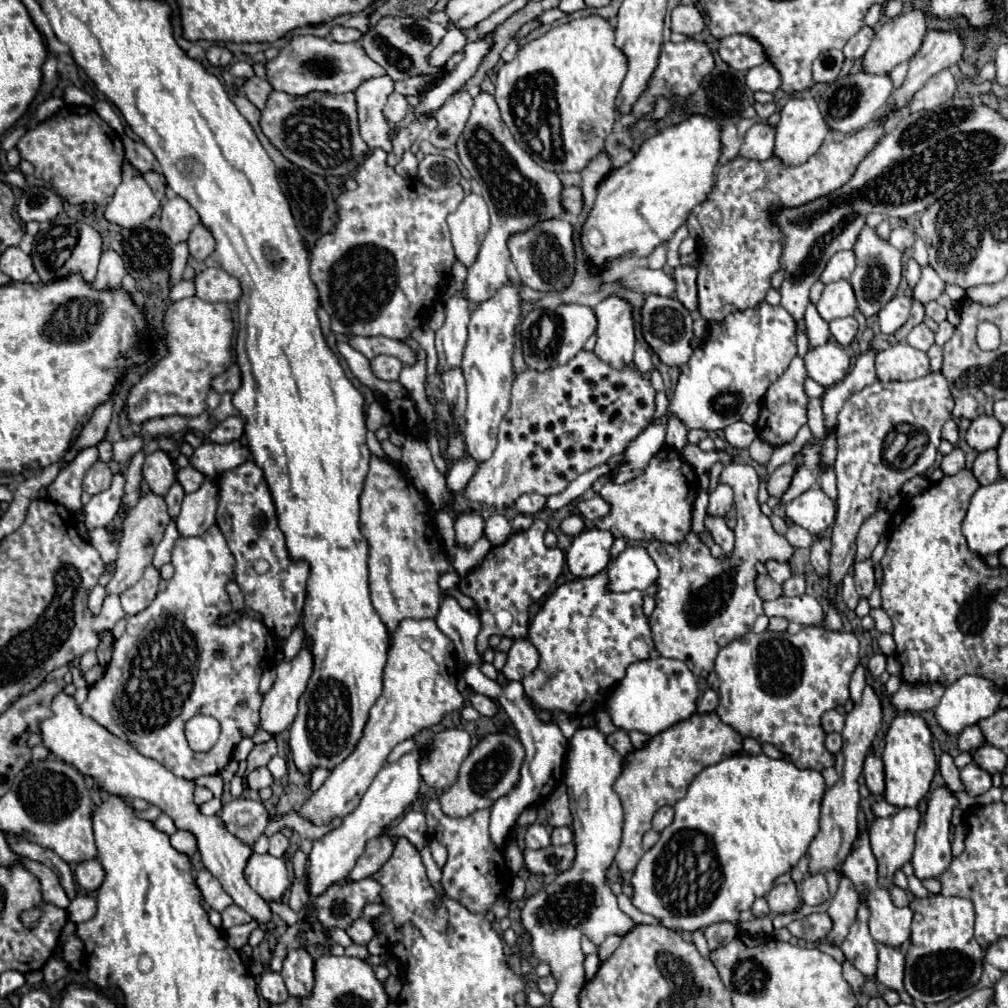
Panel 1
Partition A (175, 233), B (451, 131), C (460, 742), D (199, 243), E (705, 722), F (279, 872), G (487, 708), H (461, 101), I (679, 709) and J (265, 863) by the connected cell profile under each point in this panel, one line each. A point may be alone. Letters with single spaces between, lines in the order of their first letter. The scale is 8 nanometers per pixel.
A
B H
C
D
E
F J
G
I

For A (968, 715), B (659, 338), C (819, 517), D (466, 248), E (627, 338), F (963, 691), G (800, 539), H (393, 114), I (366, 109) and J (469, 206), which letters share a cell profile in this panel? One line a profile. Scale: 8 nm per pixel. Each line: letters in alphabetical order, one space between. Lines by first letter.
A F
B
C
D J
E
G
H
I

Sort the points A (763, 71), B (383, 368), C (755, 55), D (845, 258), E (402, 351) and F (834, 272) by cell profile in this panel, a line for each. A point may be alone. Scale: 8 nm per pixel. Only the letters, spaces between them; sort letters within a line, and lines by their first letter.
A
B
C
D F
E

